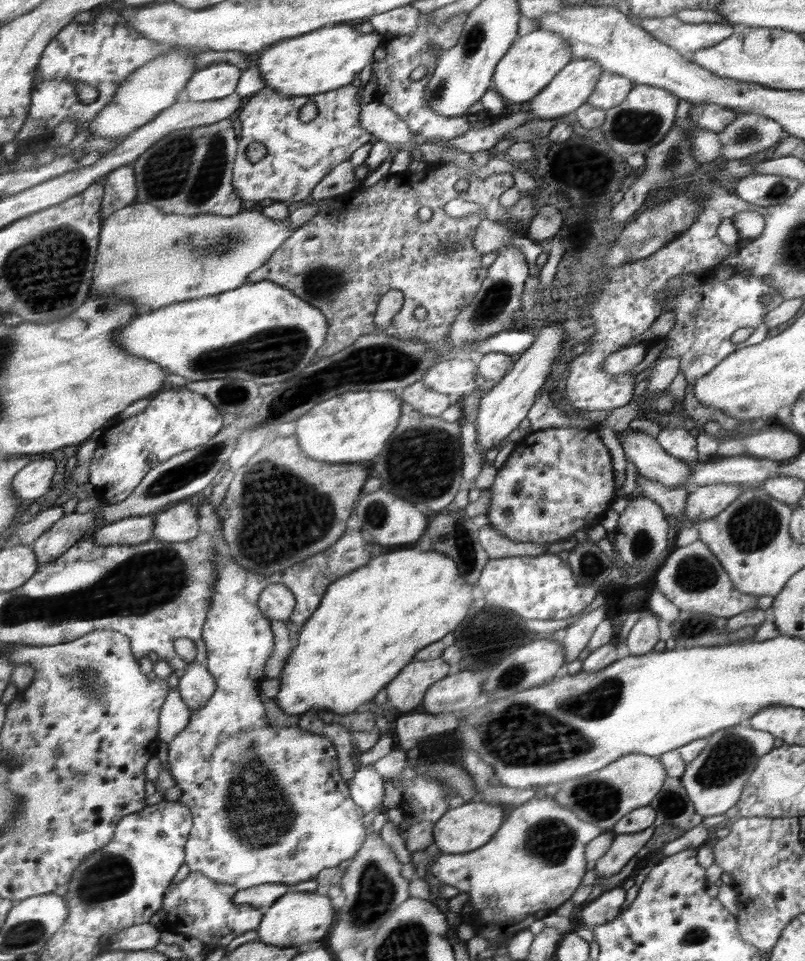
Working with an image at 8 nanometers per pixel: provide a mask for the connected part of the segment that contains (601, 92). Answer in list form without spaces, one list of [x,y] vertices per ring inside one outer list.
[[[604,71],[587,103],[602,110],[614,108],[628,96],[633,85],[633,80],[626,76]]]

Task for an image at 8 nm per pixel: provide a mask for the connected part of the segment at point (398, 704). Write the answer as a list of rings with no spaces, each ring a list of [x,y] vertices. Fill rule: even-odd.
[[[441,658],[427,661],[411,661],[399,676],[386,686],[387,702],[395,710],[411,712],[432,685],[446,678],[450,666]]]

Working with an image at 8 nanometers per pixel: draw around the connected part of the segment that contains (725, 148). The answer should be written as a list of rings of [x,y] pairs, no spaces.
[[[738,110],[735,115],[735,121],[717,133],[722,144],[720,155],[728,160],[738,160],[768,150],[789,136],[782,124],[764,115]]]

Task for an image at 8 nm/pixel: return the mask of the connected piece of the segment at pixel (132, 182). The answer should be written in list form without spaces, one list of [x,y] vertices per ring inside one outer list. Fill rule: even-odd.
[[[129,165],[111,172],[105,185],[107,194],[103,206],[103,222],[120,209],[137,202],[140,193],[136,169]]]

